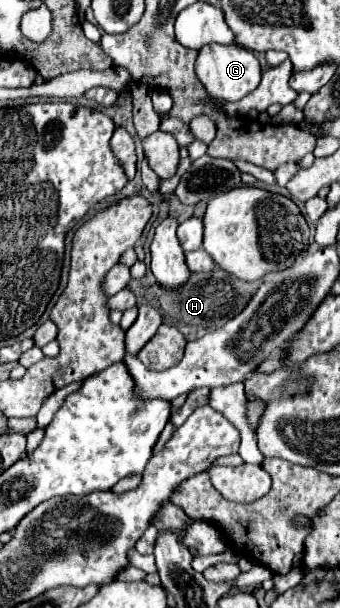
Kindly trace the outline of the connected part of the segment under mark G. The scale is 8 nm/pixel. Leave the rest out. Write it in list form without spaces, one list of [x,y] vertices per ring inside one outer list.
[[[210,43],[204,45],[198,51],[198,59],[196,59],[196,75],[200,79],[200,83],[204,85],[204,89],[208,91],[210,97],[220,99],[220,101],[238,101],[244,95],[248,95],[252,89],[258,87],[260,83],[260,63],[254,57],[252,51],[238,47],[238,45],[218,45],[218,43]]]

